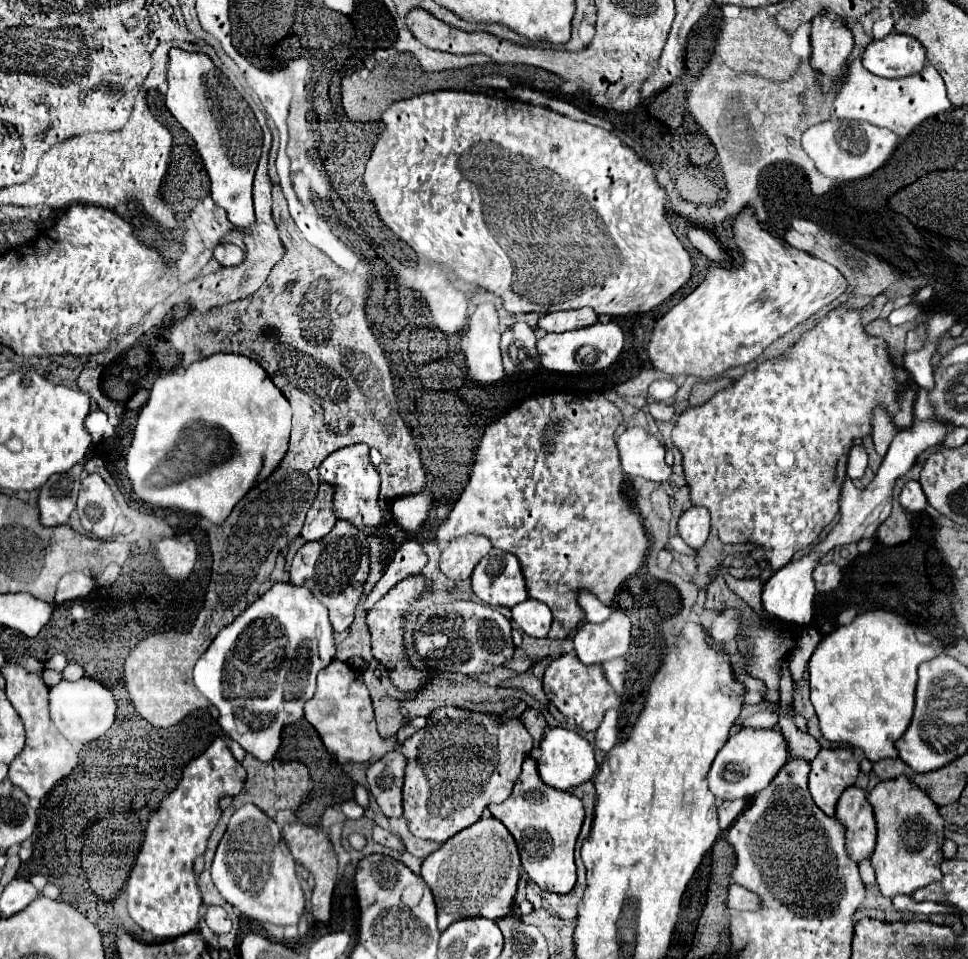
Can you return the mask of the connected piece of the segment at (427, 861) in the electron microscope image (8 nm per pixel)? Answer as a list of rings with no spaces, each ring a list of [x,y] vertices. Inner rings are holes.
[[[480,818],[476,824],[464,828],[462,832],[454,834],[446,844],[442,844],[438,850],[428,854],[422,862],[420,876],[428,884],[428,888],[434,894],[436,906],[438,906],[438,928],[446,930],[452,922],[462,918],[490,918],[498,920],[504,918],[510,912],[510,906],[516,896],[518,878],[520,878],[520,854],[518,846],[512,838],[512,834],[506,830],[506,826],[496,818]]]

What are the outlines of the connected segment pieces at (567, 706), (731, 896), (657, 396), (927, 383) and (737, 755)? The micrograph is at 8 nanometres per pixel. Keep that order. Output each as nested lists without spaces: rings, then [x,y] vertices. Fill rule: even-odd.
[[[574,652],[562,654],[560,658],[552,660],[544,672],[542,682],[544,682],[544,692],[546,692],[548,700],[566,718],[572,718],[576,722],[576,726],[580,726],[586,732],[594,732],[602,724],[604,712],[618,706],[618,696],[616,696],[614,688],[610,688],[610,684],[606,682],[602,668],[598,664],[592,664],[592,666],[582,664]]]
[[[732,884],[728,890],[728,906],[732,910],[760,910],[762,902],[754,892],[750,892],[738,884]]]
[[[660,378],[660,380],[654,380],[648,388],[648,394],[652,400],[656,402],[666,402],[670,398],[674,398],[674,394],[678,392],[678,384],[672,380],[672,378]]]
[[[924,346],[918,352],[908,352],[904,354],[904,366],[906,370],[914,376],[920,388],[932,390],[934,388],[934,368],[932,368],[932,354],[930,346]]]
[[[738,730],[728,742],[722,746],[718,756],[712,762],[708,772],[708,784],[712,794],[718,800],[734,800],[734,798],[752,798],[760,790],[764,790],[778,770],[786,764],[788,758],[788,744],[778,730]]]

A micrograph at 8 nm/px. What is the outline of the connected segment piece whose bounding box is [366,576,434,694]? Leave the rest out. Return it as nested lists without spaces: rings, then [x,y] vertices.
[[[408,576],[398,582],[382,600],[378,600],[376,606],[366,614],[366,624],[372,636],[372,654],[388,670],[390,682],[404,694],[420,694],[434,680],[426,672],[420,672],[410,664],[410,658],[404,648],[404,614],[428,592],[432,592],[432,582],[428,578]]]

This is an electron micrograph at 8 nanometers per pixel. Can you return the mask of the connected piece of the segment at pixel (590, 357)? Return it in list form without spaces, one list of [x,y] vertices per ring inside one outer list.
[[[596,322],[594,326],[562,332],[562,334],[546,334],[538,340],[538,352],[542,358],[542,366],[554,372],[600,372],[608,368],[622,352],[624,334],[616,322]]]

